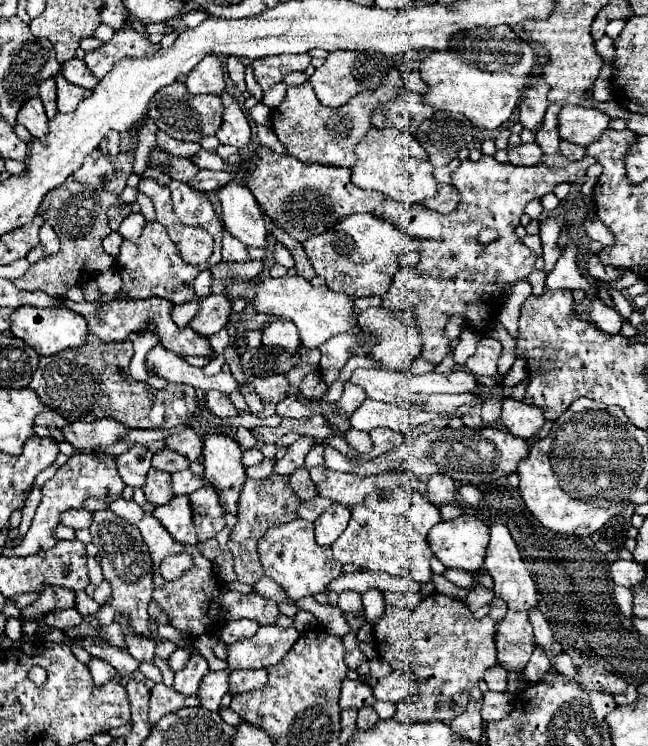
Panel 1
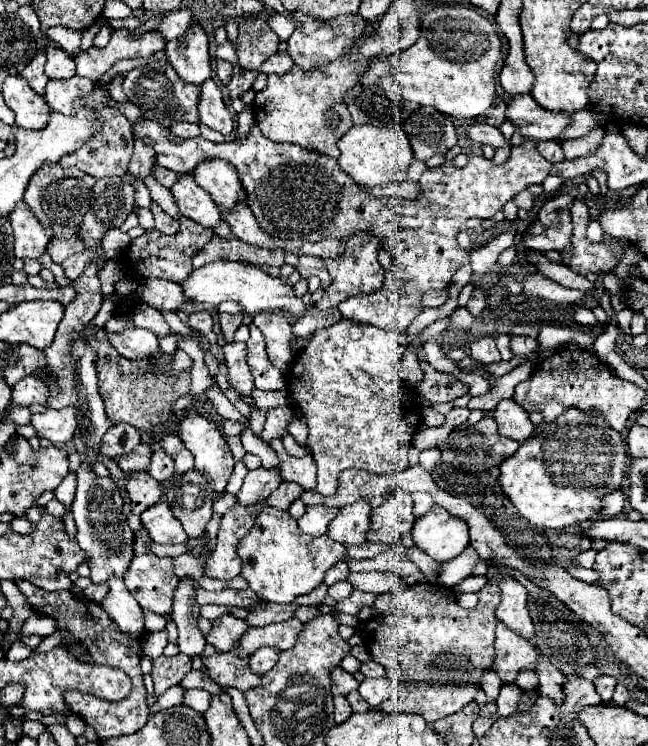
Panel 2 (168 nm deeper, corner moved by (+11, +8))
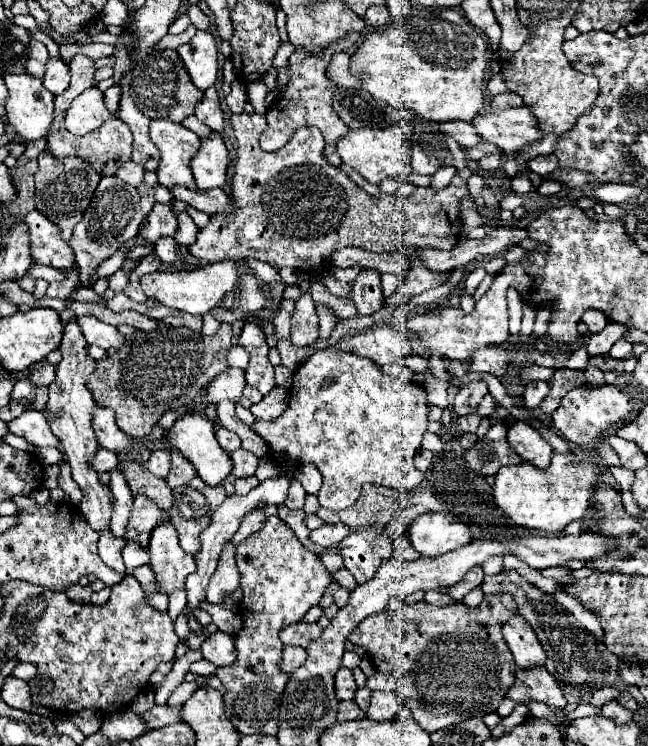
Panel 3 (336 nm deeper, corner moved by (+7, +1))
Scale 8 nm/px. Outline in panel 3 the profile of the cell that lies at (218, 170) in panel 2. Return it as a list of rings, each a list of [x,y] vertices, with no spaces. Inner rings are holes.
[[[212,131],[210,137],[200,139],[200,149],[190,159],[190,169],[198,189],[214,189],[226,185],[228,151],[220,133]]]

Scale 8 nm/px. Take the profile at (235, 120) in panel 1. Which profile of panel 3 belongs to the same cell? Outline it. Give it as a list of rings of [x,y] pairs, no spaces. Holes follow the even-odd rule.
[[[208,87],[204,91],[204,97],[198,101],[194,115],[208,125],[212,131],[222,131],[224,127],[224,115],[220,109],[220,99],[218,99],[218,91],[214,87]]]

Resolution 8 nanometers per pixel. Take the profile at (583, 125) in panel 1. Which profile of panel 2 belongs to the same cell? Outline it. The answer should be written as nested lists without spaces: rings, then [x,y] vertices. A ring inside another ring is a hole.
[[[520,94],[510,100],[506,118],[520,128],[524,138],[530,140],[556,140],[572,124],[572,114],[568,112],[548,112],[540,108],[530,94]]]

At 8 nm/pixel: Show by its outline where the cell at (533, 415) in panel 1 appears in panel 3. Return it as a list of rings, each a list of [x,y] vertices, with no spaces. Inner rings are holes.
[[[514,421],[508,427],[508,443],[514,449],[514,453],[520,455],[520,459],[524,463],[532,463],[538,469],[550,467],[554,449],[548,441],[542,439],[538,429],[534,429],[532,425],[522,423],[522,421]]]

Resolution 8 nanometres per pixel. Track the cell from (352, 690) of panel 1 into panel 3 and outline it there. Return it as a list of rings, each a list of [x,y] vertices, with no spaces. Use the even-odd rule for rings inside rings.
[[[344,667],[338,669],[338,673],[336,673],[336,677],[334,677],[334,689],[336,689],[336,697],[338,697],[340,701],[354,697],[354,691],[356,691],[358,687],[356,687],[356,683],[354,683],[354,675],[352,675],[350,669],[344,669]]]

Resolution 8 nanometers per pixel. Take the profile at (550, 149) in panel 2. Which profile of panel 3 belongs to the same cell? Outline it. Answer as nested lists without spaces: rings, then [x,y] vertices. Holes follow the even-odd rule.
[[[540,155],[540,157],[536,157],[536,159],[532,159],[532,161],[528,163],[528,169],[534,171],[536,175],[540,175],[540,177],[550,175],[556,167],[558,167],[556,155]]]

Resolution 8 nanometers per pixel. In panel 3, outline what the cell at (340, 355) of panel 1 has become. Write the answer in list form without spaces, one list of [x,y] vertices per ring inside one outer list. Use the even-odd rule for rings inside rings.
[[[328,347],[322,351],[314,351],[310,359],[294,371],[290,405],[286,407],[286,411],[270,423],[256,419],[252,431],[270,445],[275,453],[273,459],[281,465],[285,465],[290,459],[296,467],[314,463],[324,477],[324,485],[318,491],[320,505],[332,511],[342,511],[356,503],[366,483],[392,487],[402,493],[412,491],[422,483],[424,475],[414,467],[414,455],[418,453],[422,435],[428,427],[428,409],[430,403],[422,385],[410,379],[384,375],[380,365],[376,365],[368,357]]]

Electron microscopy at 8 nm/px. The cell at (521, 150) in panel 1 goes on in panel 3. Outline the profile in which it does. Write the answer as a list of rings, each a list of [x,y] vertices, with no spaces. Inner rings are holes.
[[[456,121],[456,123],[440,123],[440,131],[444,131],[446,135],[452,135],[460,147],[474,147],[476,143],[480,143],[482,139],[476,135],[474,125],[466,123],[466,121]]]

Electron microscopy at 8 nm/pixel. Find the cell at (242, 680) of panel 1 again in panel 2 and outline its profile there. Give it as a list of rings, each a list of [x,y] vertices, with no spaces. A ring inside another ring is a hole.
[[[260,648],[260,650],[256,650],[256,652],[250,656],[248,668],[252,668],[252,672],[256,672],[256,674],[266,674],[266,672],[272,670],[272,666],[276,664],[278,652],[280,652],[280,650],[276,650],[276,648]]]

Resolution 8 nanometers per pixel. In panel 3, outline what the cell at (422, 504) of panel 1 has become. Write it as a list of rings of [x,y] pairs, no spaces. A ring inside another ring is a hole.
[[[366,527],[356,533],[350,533],[340,543],[340,555],[344,567],[354,575],[356,583],[362,585],[372,579],[382,561],[390,557],[390,539],[380,527]]]

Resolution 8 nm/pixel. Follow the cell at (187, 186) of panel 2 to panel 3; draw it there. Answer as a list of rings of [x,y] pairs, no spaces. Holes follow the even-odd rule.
[[[152,119],[150,139],[160,151],[160,165],[156,171],[158,183],[164,187],[184,185],[196,189],[190,159],[200,147],[200,137],[168,119]]]

